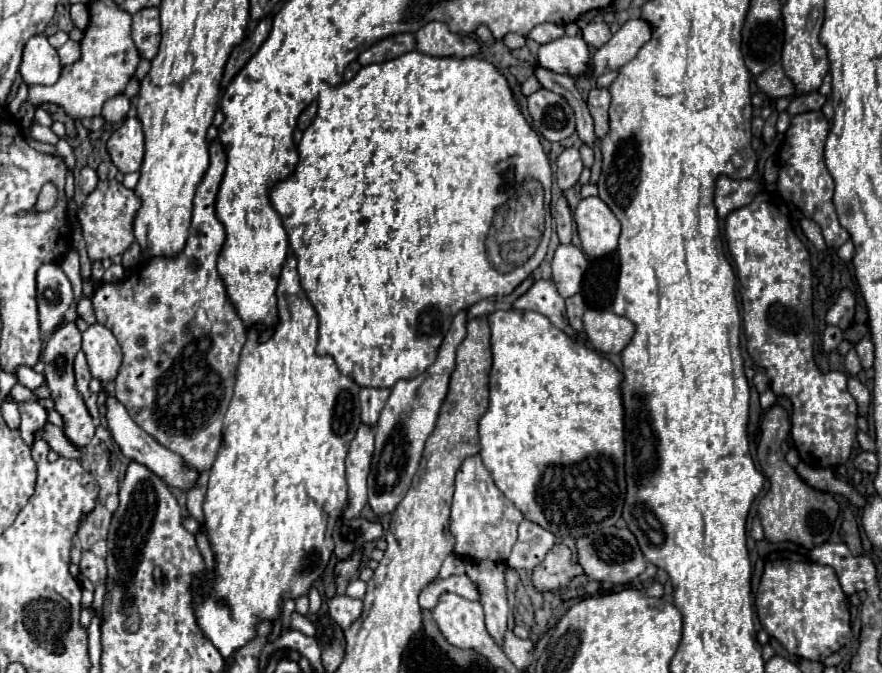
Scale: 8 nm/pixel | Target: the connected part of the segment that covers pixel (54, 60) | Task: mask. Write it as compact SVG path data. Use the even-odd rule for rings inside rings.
M35 35L23 49L23 61L19 67L27 87L53 85L61 75L61 63L55 49L49 45L45 35Z

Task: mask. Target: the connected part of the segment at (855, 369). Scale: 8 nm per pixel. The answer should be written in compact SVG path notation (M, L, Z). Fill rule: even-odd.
M849 349L849 353L845 355L845 369L851 375L857 375L861 371L861 363L859 363L859 357L857 357L855 349Z

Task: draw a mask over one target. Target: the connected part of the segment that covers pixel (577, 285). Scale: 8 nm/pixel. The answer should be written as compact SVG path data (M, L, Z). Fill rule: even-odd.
M559 245L553 257L553 283L563 299L573 297L581 289L581 279L587 269L587 259L583 251L575 245Z

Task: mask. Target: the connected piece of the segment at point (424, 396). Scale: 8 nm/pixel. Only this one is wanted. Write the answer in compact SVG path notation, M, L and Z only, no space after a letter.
M465 311L453 317L451 329L437 349L437 359L431 367L427 367L425 373L413 379L399 379L391 387L389 401L385 403L375 427L375 455L369 473L369 505L375 517L393 513L397 503L405 497L405 491L411 487L411 479L419 467L425 439L431 435L439 415L439 407L447 395L449 377L455 367L455 349L465 337L465 321Z

